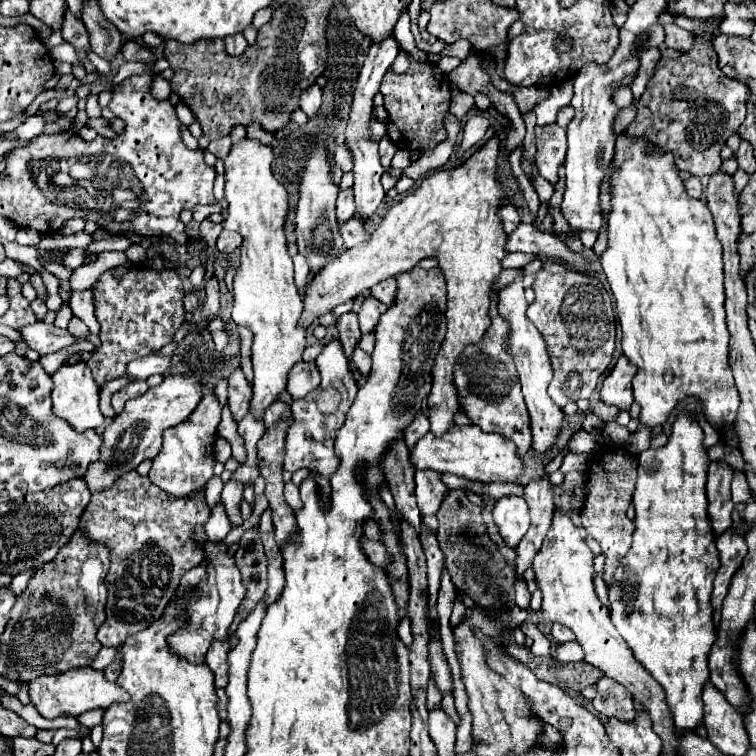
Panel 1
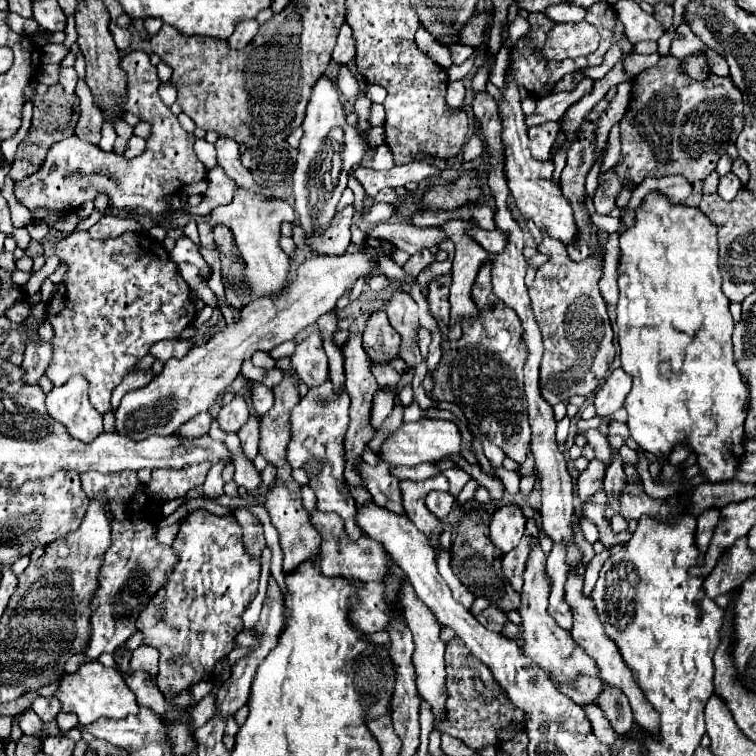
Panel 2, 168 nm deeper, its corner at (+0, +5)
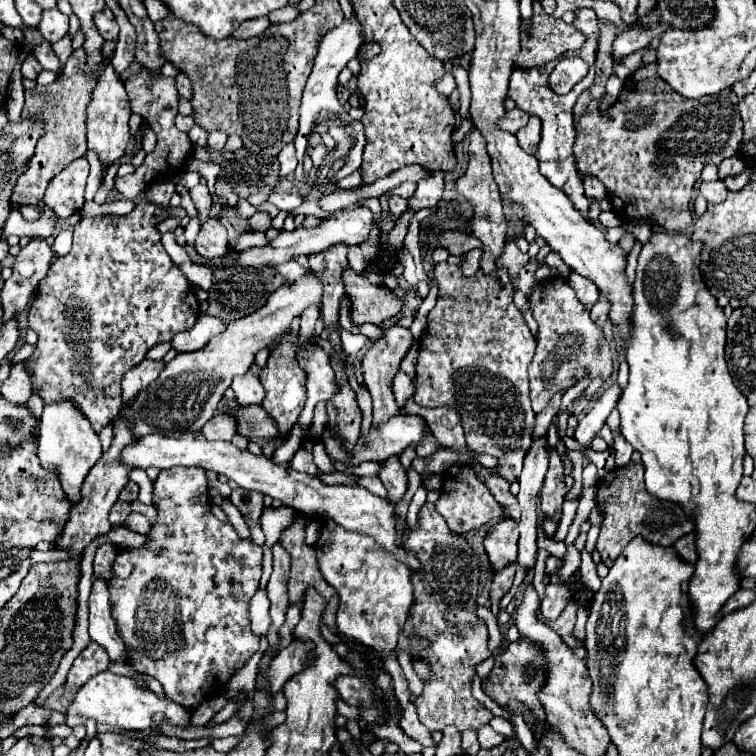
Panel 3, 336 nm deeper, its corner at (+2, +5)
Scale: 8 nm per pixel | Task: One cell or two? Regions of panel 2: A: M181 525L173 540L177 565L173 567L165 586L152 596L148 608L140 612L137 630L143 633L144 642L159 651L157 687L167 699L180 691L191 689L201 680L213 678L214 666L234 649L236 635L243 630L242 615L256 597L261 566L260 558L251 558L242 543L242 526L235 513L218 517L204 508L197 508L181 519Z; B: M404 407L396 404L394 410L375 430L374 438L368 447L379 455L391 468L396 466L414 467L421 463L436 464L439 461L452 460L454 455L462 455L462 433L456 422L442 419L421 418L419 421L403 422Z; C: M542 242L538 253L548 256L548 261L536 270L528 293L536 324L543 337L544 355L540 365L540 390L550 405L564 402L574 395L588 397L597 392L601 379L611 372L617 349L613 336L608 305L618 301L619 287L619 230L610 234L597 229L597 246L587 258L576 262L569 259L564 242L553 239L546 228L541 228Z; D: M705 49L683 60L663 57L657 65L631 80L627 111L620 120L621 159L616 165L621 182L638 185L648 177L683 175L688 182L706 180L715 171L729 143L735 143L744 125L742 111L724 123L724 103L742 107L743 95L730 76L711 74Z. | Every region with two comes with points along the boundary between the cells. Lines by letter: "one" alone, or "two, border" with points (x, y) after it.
A: one
B: two, border (402, 421), (399, 428), (381, 444), (379, 454)
C: two, border (610, 234), (605, 244), (602, 273), (598, 282), (600, 294), (607, 305)
D: two, border (681, 60), (681, 68), (690, 77), (700, 79), (710, 74)

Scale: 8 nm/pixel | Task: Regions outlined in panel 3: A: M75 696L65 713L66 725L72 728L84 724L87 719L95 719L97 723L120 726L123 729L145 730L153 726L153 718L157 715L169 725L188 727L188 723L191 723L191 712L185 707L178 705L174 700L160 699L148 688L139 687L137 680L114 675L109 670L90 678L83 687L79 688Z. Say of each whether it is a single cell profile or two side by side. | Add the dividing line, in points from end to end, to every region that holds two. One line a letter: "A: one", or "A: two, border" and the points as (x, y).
A: one

